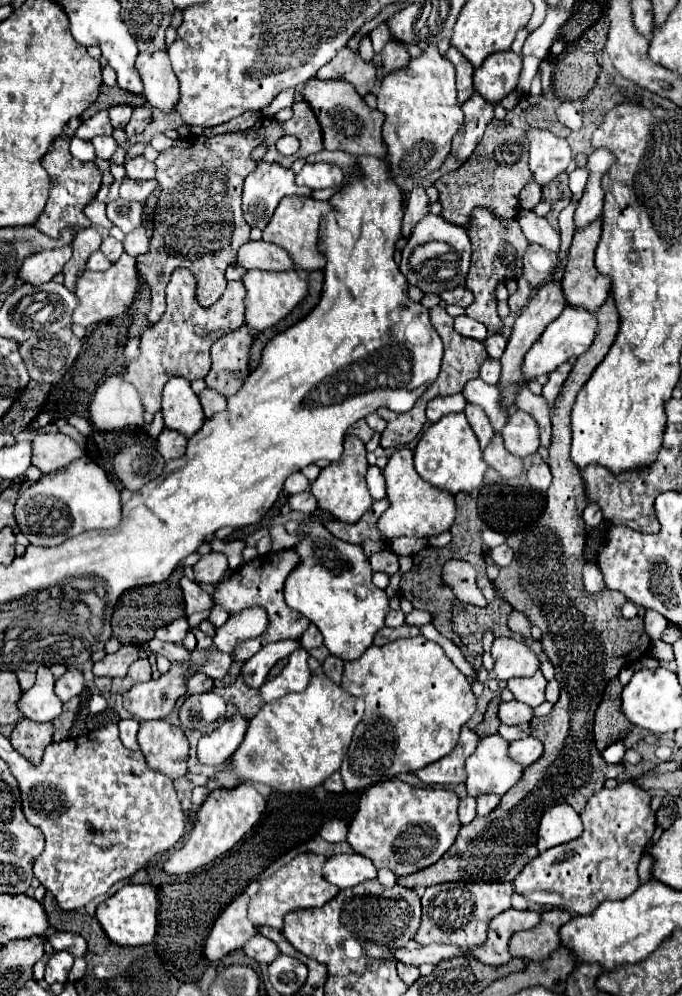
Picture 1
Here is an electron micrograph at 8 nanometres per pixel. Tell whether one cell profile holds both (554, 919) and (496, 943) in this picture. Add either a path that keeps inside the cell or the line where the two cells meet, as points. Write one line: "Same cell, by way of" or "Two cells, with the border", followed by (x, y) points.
Two cells, with the border (512, 957), (509, 952), (509, 942), (512, 935), (518, 931), (532, 929), (532, 927), (541, 923), (541, 913)

